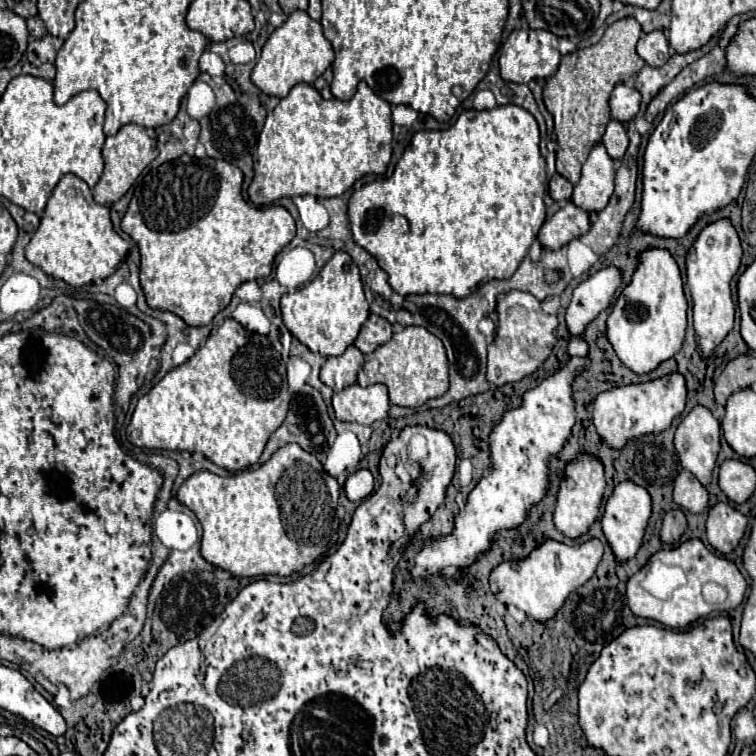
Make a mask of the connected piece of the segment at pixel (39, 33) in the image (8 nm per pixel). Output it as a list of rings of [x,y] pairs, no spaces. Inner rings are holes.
[[[32,16],[32,18],[28,18],[26,22],[28,22],[30,36],[34,36],[34,38],[42,38],[42,36],[46,34],[46,26],[44,26],[44,22],[42,22],[40,16]]]

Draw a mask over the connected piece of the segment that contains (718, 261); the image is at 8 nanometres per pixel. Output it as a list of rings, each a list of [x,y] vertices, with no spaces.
[[[726,218],[708,224],[700,232],[698,240],[694,242],[692,250],[686,256],[686,276],[688,276],[686,282],[692,294],[692,320],[698,336],[698,352],[704,360],[712,356],[712,352],[718,348],[718,344],[726,338],[726,334],[734,326],[734,302],[730,282],[740,268],[740,258],[742,248],[738,234],[730,224],[730,220]]]

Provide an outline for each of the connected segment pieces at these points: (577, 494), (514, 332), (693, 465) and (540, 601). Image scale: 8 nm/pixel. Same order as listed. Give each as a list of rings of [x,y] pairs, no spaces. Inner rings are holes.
[[[582,454],[572,464],[568,464],[566,474],[568,474],[570,484],[560,486],[558,500],[554,506],[554,524],[566,538],[580,538],[582,534],[588,532],[588,528],[600,514],[600,504],[602,504],[602,496],[606,488],[604,468],[598,458]]]
[[[510,290],[506,294],[498,294],[498,332],[494,342],[488,346],[488,382],[494,386],[502,386],[508,382],[522,380],[536,372],[552,354],[556,346],[556,328],[558,316],[542,310],[542,302],[536,300],[530,292]]]
[[[704,406],[692,408],[678,424],[674,444],[682,468],[692,472],[702,486],[708,486],[720,452],[720,424],[712,412]]]
[[[592,538],[578,546],[566,546],[556,540],[546,540],[538,546],[528,558],[518,562],[502,562],[490,574],[490,590],[494,592],[496,600],[504,606],[514,604],[522,612],[526,612],[536,622],[546,622],[558,614],[564,606],[566,598],[582,584],[586,584],[602,558],[602,542]]]

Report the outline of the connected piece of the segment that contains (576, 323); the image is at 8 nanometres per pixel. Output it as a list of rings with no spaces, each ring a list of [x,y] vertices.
[[[606,266],[600,272],[592,274],[586,282],[578,284],[566,312],[566,324],[572,328],[572,332],[582,332],[588,322],[606,310],[620,284],[622,270],[616,266]]]

